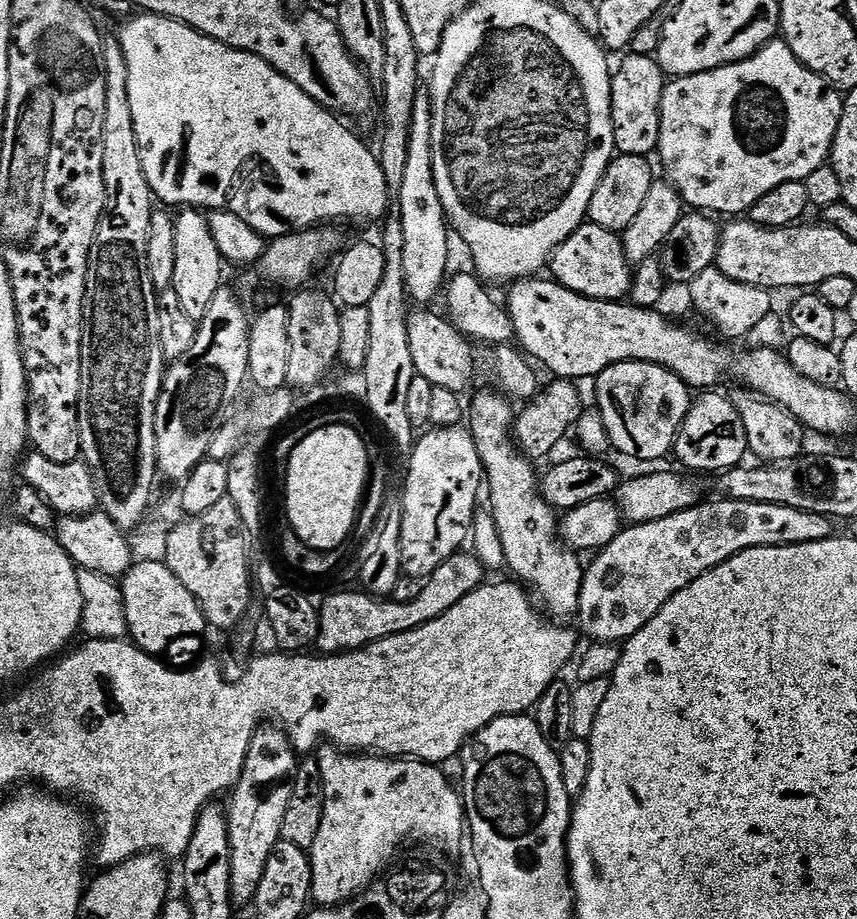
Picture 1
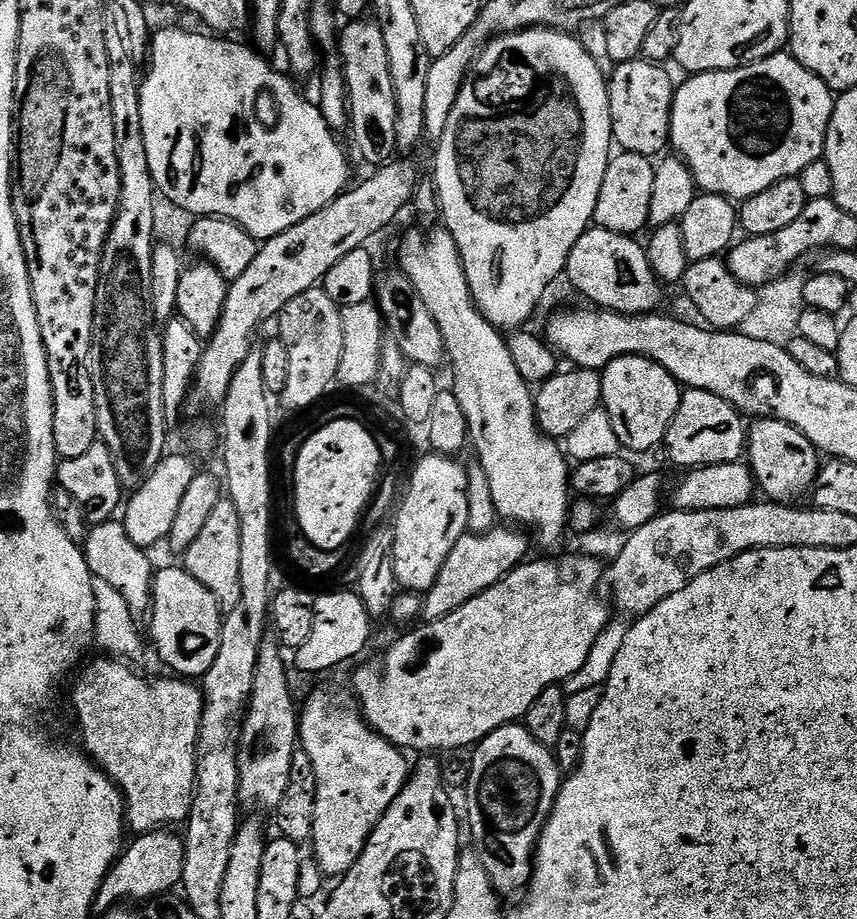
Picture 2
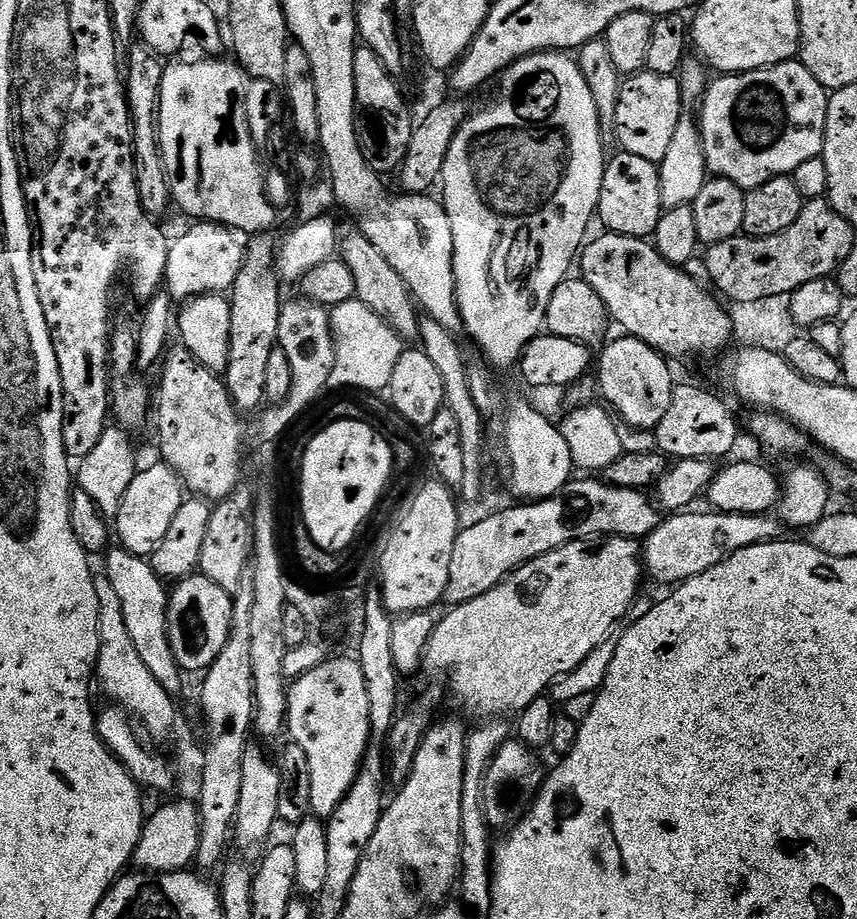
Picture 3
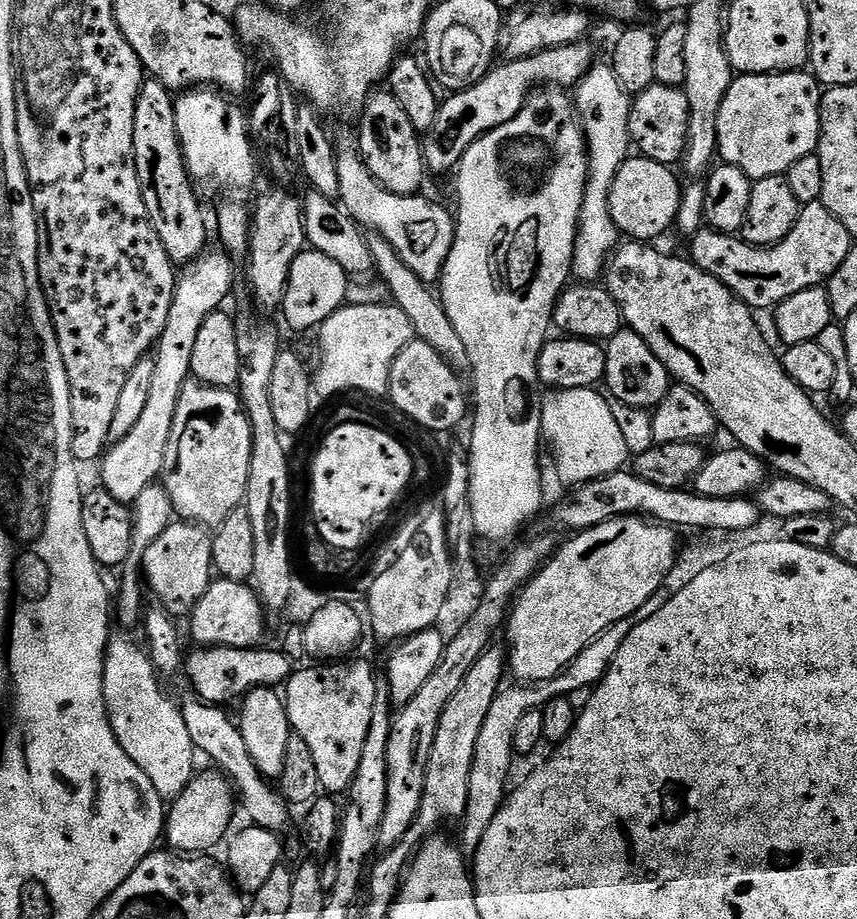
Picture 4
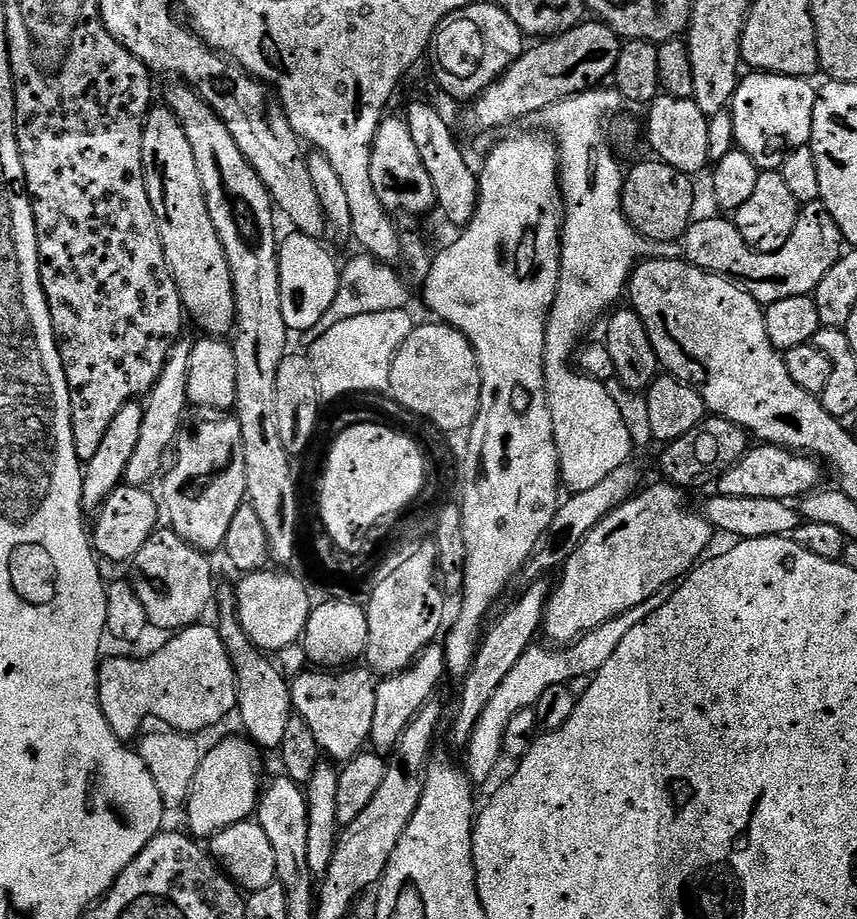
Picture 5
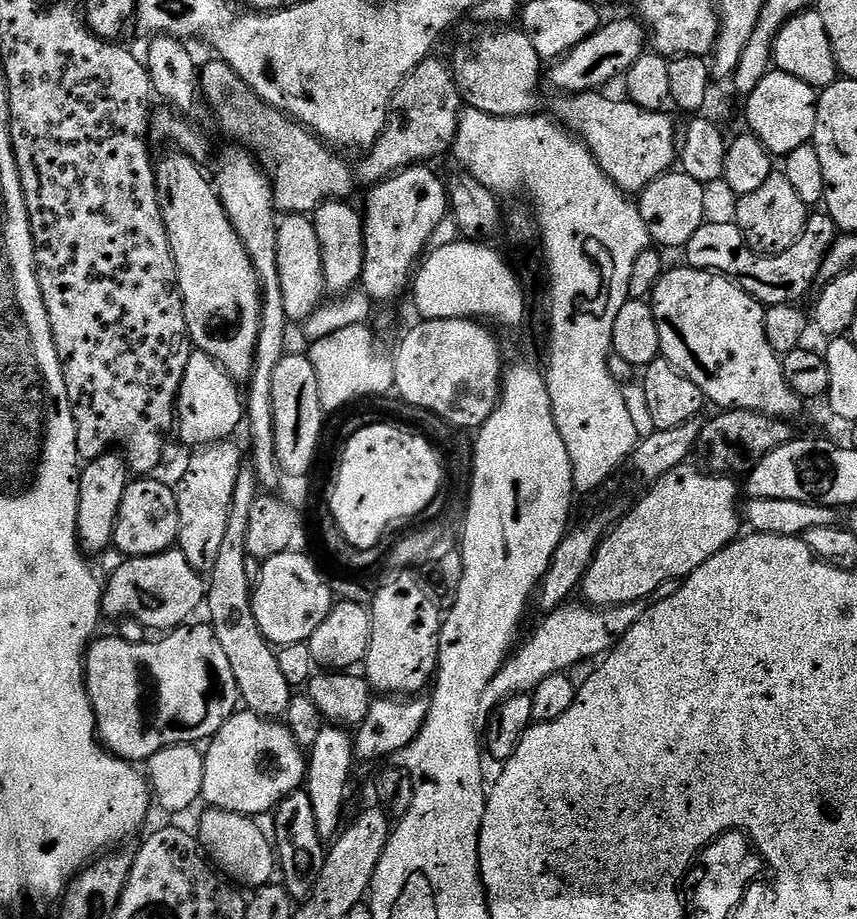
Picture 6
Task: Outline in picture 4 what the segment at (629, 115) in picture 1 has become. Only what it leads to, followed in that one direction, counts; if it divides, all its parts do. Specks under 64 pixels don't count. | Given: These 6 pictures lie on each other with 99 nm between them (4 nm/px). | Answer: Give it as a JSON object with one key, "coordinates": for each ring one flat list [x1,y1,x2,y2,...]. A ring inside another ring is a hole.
{"coordinates":[[655,83,646,90,635,93,630,110,630,134,635,151,654,162,669,166,681,163,688,141,690,102,683,88,671,88]]}

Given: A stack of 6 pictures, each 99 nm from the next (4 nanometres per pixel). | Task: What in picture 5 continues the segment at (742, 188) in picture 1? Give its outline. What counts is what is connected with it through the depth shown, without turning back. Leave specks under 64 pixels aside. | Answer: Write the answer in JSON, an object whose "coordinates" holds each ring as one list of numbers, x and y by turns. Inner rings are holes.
{"coordinates":[[759,70,748,75,736,85,730,105,735,147,745,152,757,168,778,170,787,152,805,147,811,141,817,89,798,76,777,76,775,72]]}

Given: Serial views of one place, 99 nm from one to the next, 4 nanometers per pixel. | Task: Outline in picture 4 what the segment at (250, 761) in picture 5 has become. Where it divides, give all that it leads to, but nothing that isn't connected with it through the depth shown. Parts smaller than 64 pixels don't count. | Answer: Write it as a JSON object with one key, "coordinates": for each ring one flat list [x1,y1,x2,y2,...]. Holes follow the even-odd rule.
{"coordinates":[[219,770,211,771,201,771,193,775,186,790,182,790,182,794,178,794,178,798,171,801,162,833,166,844,168,840,169,849,181,854,208,854,224,835,223,840,229,835,228,823,232,820,232,811,238,808,238,800,228,777]]}

